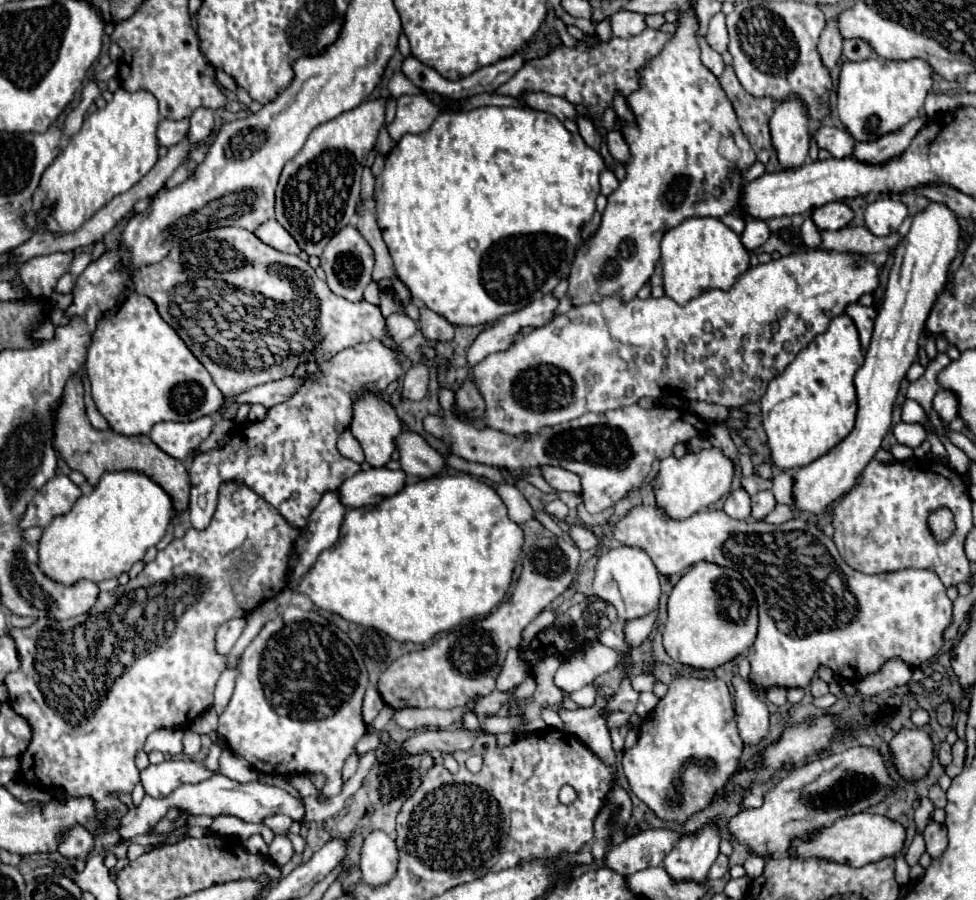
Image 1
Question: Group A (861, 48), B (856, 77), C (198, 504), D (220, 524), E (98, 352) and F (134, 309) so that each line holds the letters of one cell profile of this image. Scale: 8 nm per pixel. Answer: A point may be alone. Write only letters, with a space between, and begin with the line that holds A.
A
B
C
D
E F

